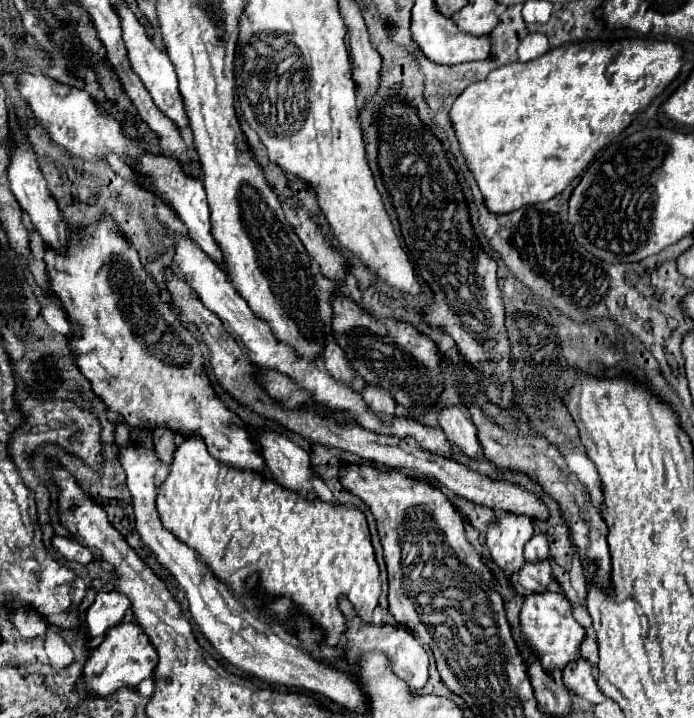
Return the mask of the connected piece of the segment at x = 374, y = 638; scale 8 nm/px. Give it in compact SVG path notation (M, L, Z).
M347 599L339 601L339 609L345 615L345 625L347 625L347 631L345 631L345 637L347 637L347 661L351 663L353 669L359 667L361 655L371 653L371 651L379 651L379 653L387 655L387 659L391 661L393 673L407 683L407 687L409 687L411 693L419 693L425 687L425 683L429 679L429 673L427 673L429 655L427 655L425 647L415 639L415 635L411 631L407 631L403 627L393 627L393 625L363 623L355 615L355 609L351 607L351 603L347 603Z

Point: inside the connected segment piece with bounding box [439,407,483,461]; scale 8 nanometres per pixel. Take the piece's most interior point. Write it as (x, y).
(460, 430)

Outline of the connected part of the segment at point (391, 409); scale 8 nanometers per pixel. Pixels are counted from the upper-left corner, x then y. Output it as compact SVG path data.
M365 385L363 401L367 403L369 411L375 413L375 415L387 415L387 417L395 417L397 415L395 399L391 399L391 395L387 395L387 391L379 391L379 387Z

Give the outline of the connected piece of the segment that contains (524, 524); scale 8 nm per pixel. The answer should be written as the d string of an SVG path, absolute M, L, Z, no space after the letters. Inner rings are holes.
M501 515L487 531L487 549L491 561L511 579L525 565L523 547L533 537L533 523L525 515Z

